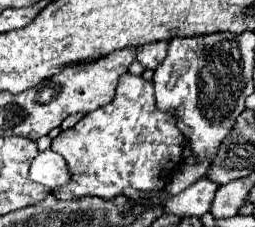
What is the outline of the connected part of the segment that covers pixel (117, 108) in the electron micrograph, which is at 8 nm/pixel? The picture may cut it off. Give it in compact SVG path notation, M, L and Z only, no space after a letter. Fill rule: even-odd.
M127 72L119 78L115 100L109 106L89 112L53 140L51 148L67 160L73 174L73 182L61 186L61 190L53 190L53 194L61 200L81 196L115 198L117 194L141 200L147 190L157 192L165 188L167 178L179 166L183 144L185 138L177 130L173 116L157 110L153 84Z

